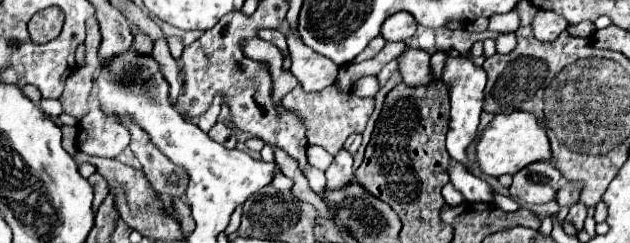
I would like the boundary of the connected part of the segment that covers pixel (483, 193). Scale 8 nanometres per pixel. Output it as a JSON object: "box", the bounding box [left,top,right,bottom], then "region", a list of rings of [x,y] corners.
{"box":[448,159,494,203],"region":[[[450,159],[448,175],[450,175],[452,185],[464,195],[466,201],[474,201],[474,203],[492,201],[492,195],[494,195],[492,187],[484,179],[480,179],[476,175],[472,175],[468,169],[464,169],[464,165],[458,163],[456,159]]]}

